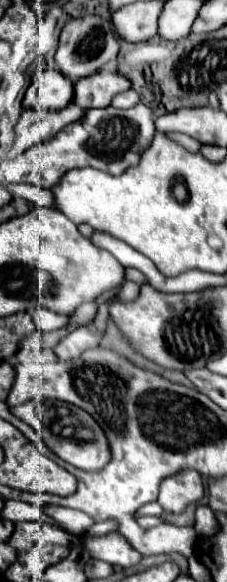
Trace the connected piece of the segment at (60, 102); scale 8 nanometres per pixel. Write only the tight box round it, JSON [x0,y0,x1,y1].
[24,70,74,110]

